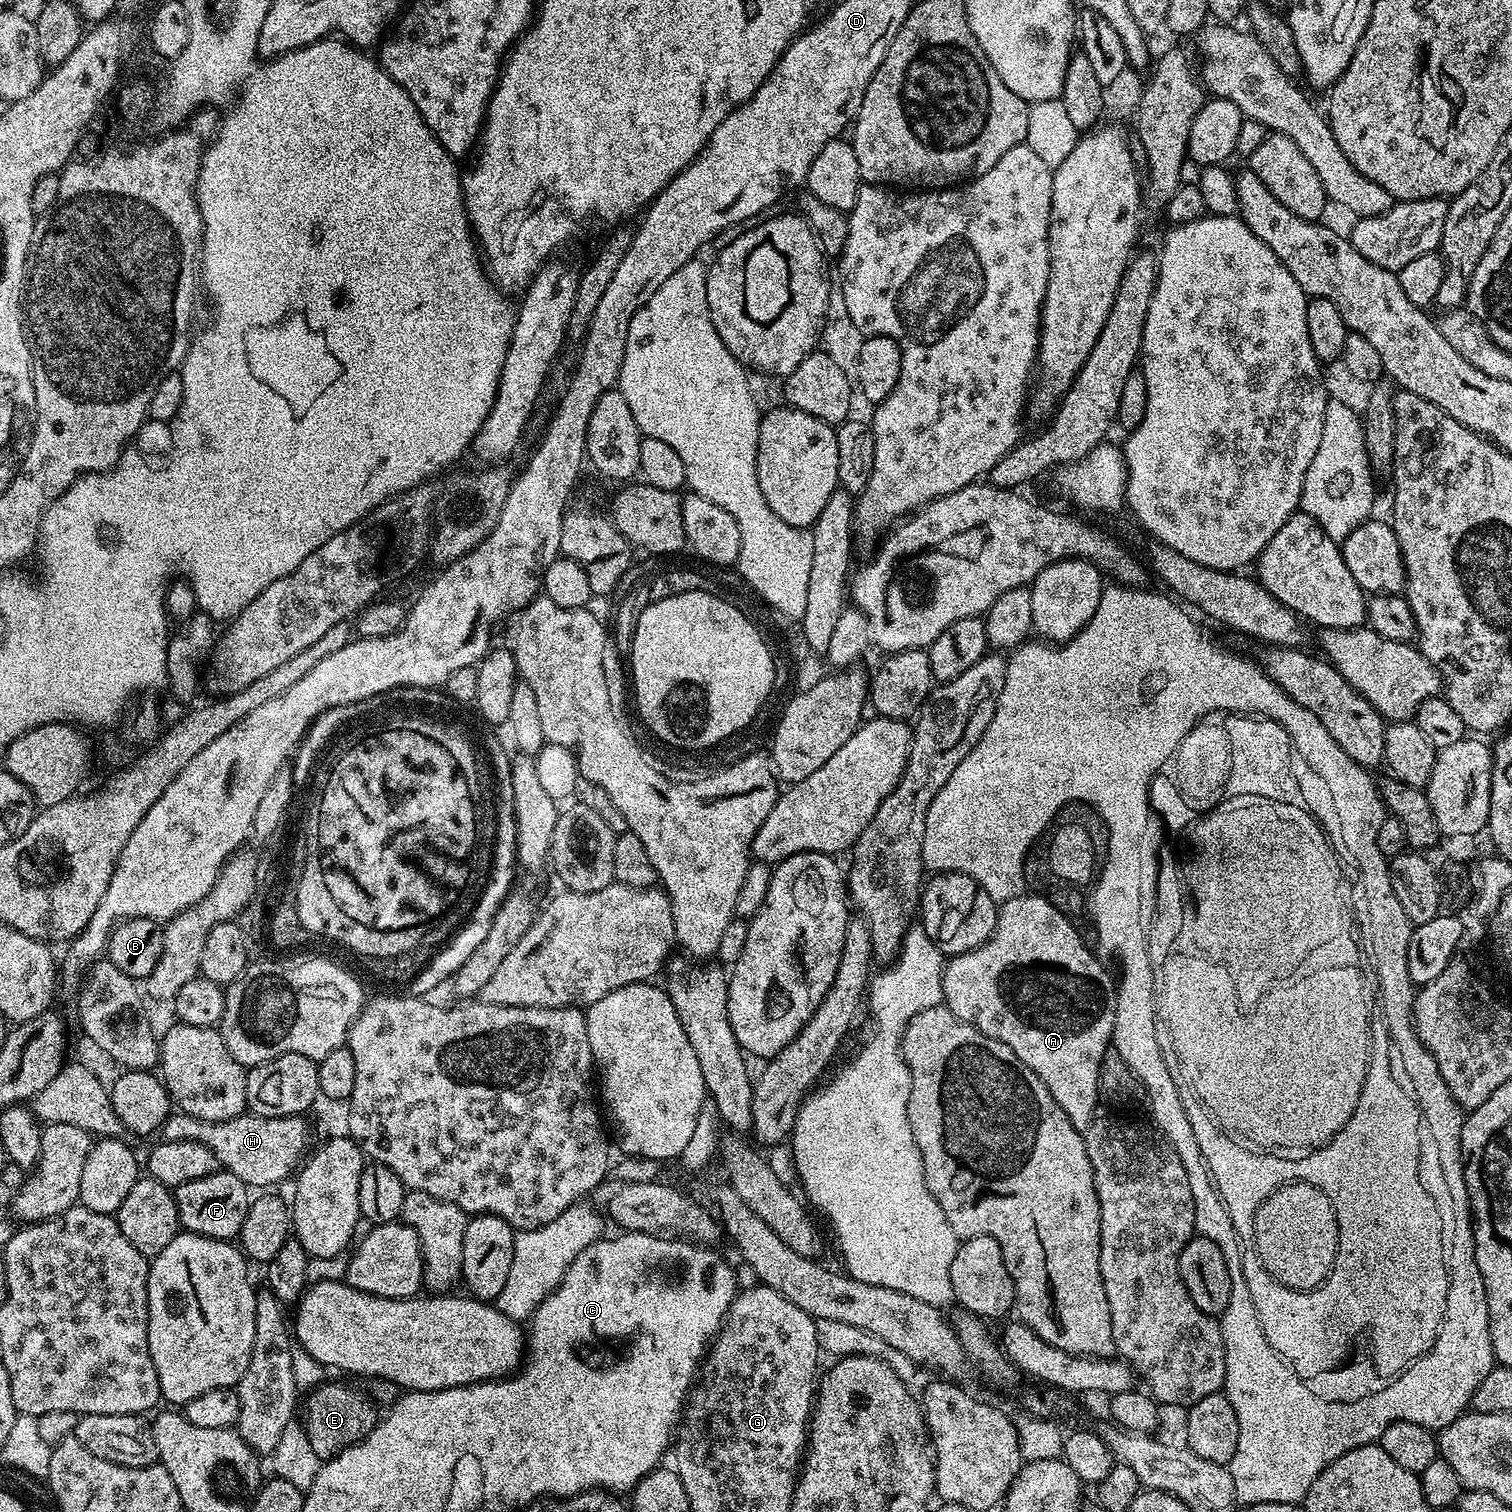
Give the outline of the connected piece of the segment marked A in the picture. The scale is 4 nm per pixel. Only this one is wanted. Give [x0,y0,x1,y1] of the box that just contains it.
[943,894,1116,1129]

